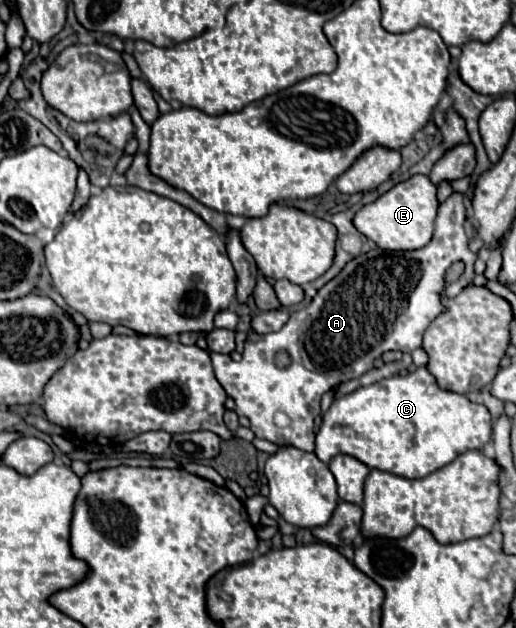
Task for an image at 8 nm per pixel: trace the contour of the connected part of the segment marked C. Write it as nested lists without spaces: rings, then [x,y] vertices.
[[[419,367],[413,373],[393,375],[337,397],[323,413],[315,455],[323,463],[335,455],[351,455],[371,469],[419,479],[451,463],[467,449],[483,449],[491,439],[491,427],[493,421],[485,405],[439,389],[427,367]]]

